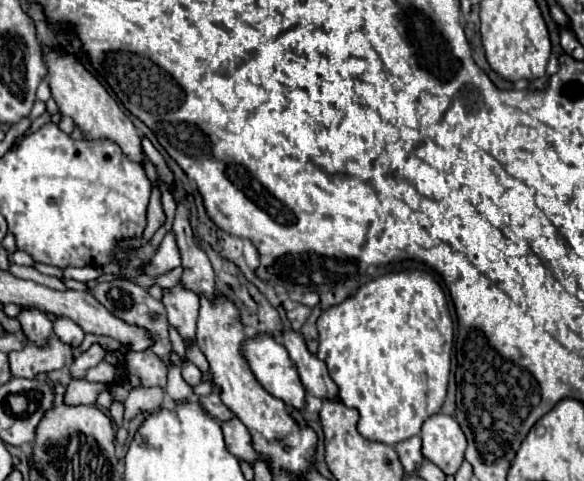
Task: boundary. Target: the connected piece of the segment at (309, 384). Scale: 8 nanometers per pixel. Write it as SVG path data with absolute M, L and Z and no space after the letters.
M284 330L284 346L298 366L300 380L308 394L320 400L338 400L338 386L330 378L326 364L308 352L304 338L294 330Z

